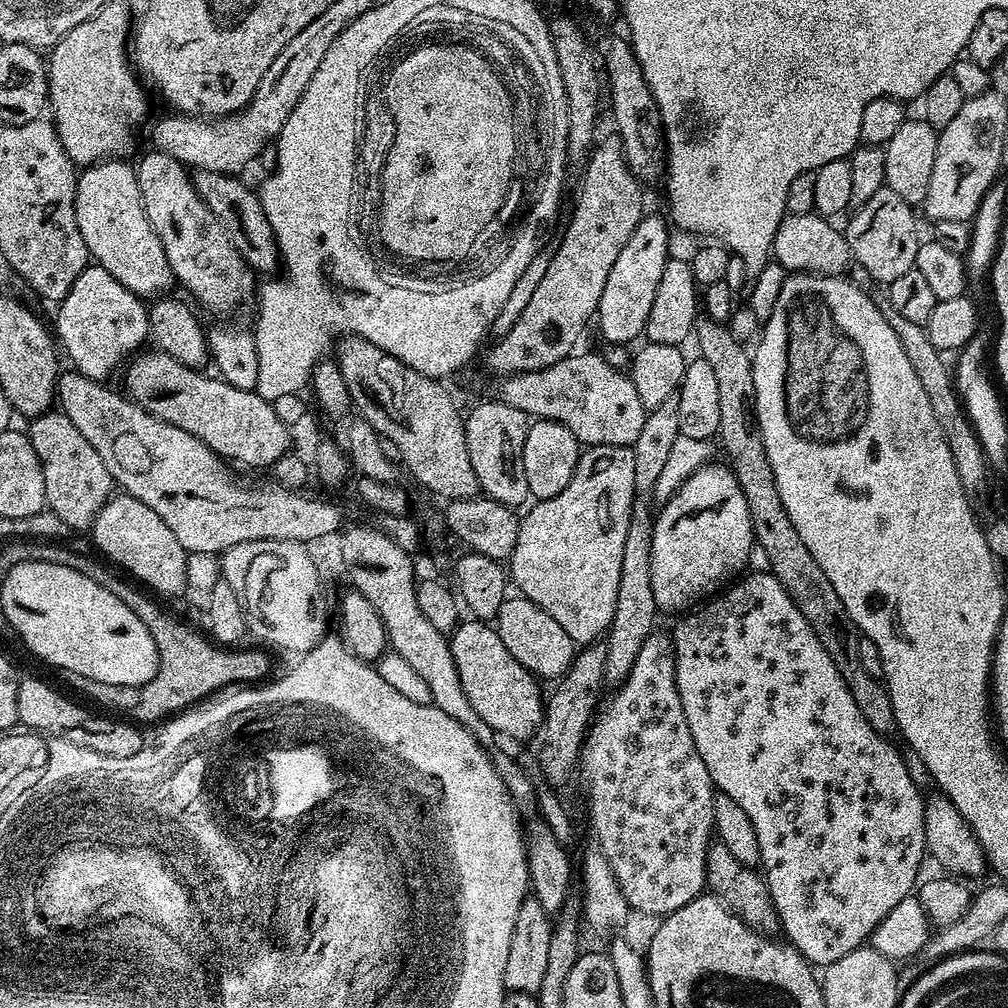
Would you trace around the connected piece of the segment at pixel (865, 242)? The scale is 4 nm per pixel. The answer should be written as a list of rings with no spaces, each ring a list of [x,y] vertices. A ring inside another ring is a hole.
[[[885,186],[847,217],[848,228],[843,229],[843,234],[849,242],[852,259],[857,265],[860,263],[865,274],[877,280],[880,286],[887,286],[894,282],[894,278],[899,278],[901,274],[906,274],[906,270],[916,266],[922,235],[916,229],[916,216],[912,212],[915,212],[913,205],[898,198],[894,190]]]

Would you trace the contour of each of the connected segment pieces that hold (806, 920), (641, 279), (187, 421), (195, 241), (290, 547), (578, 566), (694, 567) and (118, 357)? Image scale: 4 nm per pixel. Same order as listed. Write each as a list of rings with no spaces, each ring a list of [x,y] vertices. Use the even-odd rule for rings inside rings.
[[[769,571],[752,572],[745,580],[742,579],[737,579],[729,592],[721,591],[703,606],[689,611],[683,617],[685,620],[676,629],[671,629],[672,645],[676,651],[676,685],[686,714],[686,726],[690,726],[694,746],[702,762],[706,762],[706,770],[710,770],[713,785],[723,795],[734,798],[734,802],[742,806],[746,818],[754,822],[760,851],[759,867],[780,919],[783,935],[788,935],[785,936],[787,943],[794,945],[808,959],[809,964],[823,966],[838,962],[838,958],[850,954],[850,950],[861,947],[871,937],[878,922],[882,922],[882,918],[886,918],[886,914],[890,914],[890,910],[894,910],[894,906],[898,906],[902,898],[913,895],[919,881],[920,863],[926,860],[926,800],[925,797],[920,797],[920,788],[916,785],[915,778],[908,773],[899,750],[891,744],[893,741],[879,736],[870,722],[862,718],[862,710],[858,710],[850,690],[846,690],[846,682],[842,682],[842,674],[838,674],[838,666],[834,666],[834,658],[826,654],[826,646],[818,642],[818,634],[814,634],[810,622],[802,618],[802,610],[794,606],[782,582],[778,582],[778,578],[774,578]]]
[[[645,214],[642,217],[634,234],[630,234],[630,242],[622,246],[622,254],[618,254],[618,259],[614,261],[610,278],[606,278],[606,290],[602,290],[598,309],[598,321],[600,320],[601,334],[612,344],[628,344],[636,335],[639,337],[646,326],[646,318],[650,318],[650,306],[654,302],[654,293],[658,290],[658,281],[662,279],[662,269],[670,258],[670,224],[661,216]]]
[[[159,350],[148,351],[133,355],[126,364],[128,373],[124,376],[122,388],[128,399],[133,400],[137,406],[144,408],[151,416],[170,422],[170,426],[186,430],[186,434],[194,434],[194,438],[206,442],[210,450],[228,462],[237,460],[248,468],[268,470],[274,462],[278,462],[278,458],[289,455],[291,448],[288,447],[292,444],[288,437],[289,425],[284,424],[278,414],[274,414],[269,401],[262,399],[254,390],[238,390],[238,386],[230,386],[219,375],[207,376],[207,371],[182,366],[182,362],[178,362],[178,358],[170,358],[170,354]]]
[[[148,150],[148,153],[141,158],[140,164],[135,165],[135,169],[138,186],[142,190],[146,218],[150,218],[162,242],[162,250],[166,250],[166,258],[170,262],[175,283],[181,284],[193,296],[191,299],[197,305],[200,303],[208,312],[236,312],[251,296],[253,299],[258,292],[257,277],[242,258],[242,254],[238,254],[234,242],[230,242],[226,230],[222,230],[222,222],[218,222],[218,218],[210,214],[210,206],[206,206],[198,190],[194,190],[192,177],[185,164],[165,152]]]
[[[258,540],[236,545],[222,556],[222,579],[230,582],[234,594],[238,594],[238,602],[244,606],[247,631],[295,654],[309,652],[326,635],[324,612],[316,605],[320,596],[320,572],[307,550],[303,543],[294,541]]]
[[[588,446],[580,453],[569,485],[554,498],[535,501],[527,509],[529,512],[523,513],[520,537],[510,561],[511,583],[519,595],[542,606],[542,610],[546,610],[546,614],[550,614],[550,618],[554,618],[554,622],[558,622],[558,626],[570,634],[573,644],[577,646],[597,643],[611,626],[615,603],[618,602],[623,547],[635,496],[634,454],[631,447]]]
[[[709,462],[695,471],[679,490],[663,503],[655,517],[651,540],[651,582],[659,613],[682,614],[689,611],[700,601],[715,595],[726,580],[731,581],[740,574],[738,572],[741,569],[743,571],[747,567],[749,554],[755,545],[749,507],[736,476],[727,465],[720,464]]]
[[[102,267],[84,268],[82,274],[74,278],[74,286],[70,286],[57,308],[60,309],[56,312],[55,339],[63,351],[64,348],[68,351],[71,367],[91,380],[107,381],[107,376],[120,363],[121,367],[133,353],[143,349],[149,339],[145,301],[126,290],[114,274]]]

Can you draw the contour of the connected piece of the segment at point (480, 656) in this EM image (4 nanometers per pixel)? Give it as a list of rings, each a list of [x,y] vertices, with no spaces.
[[[475,618],[465,619],[456,625],[450,637],[454,666],[458,666],[458,678],[462,678],[462,690],[466,690],[466,698],[470,698],[470,706],[491,726],[493,733],[509,736],[512,740],[528,740],[543,725],[545,719],[545,697],[540,697],[537,677],[527,672],[510,650],[502,646],[502,638],[498,638],[495,627],[491,623]]]

